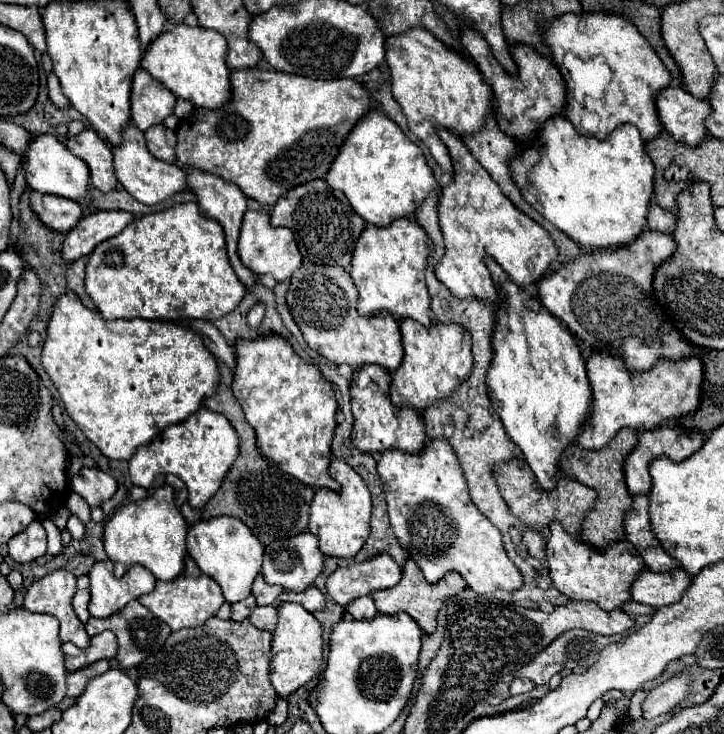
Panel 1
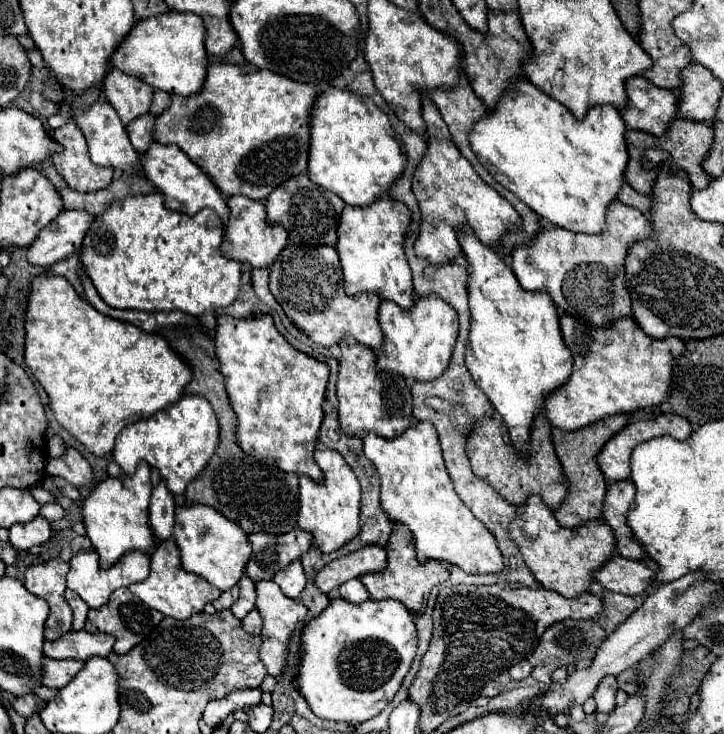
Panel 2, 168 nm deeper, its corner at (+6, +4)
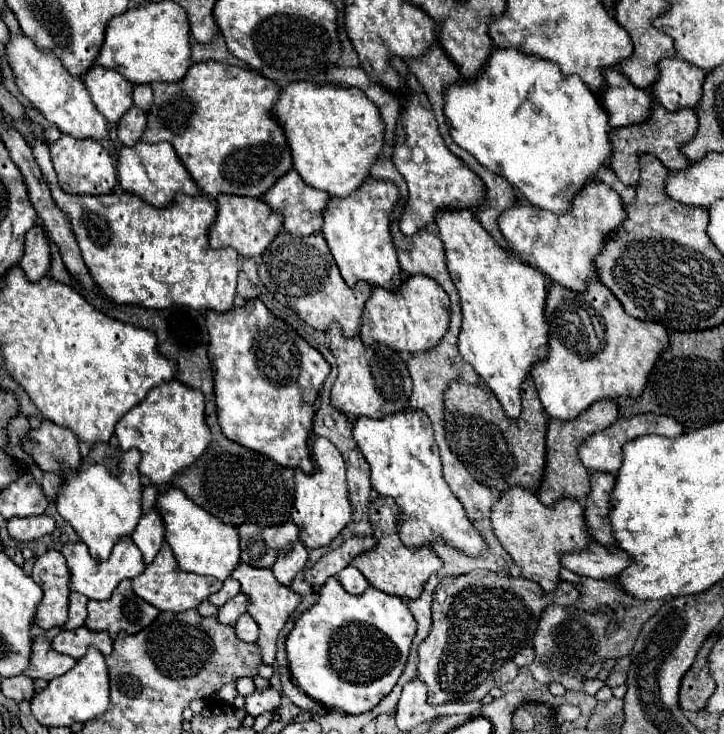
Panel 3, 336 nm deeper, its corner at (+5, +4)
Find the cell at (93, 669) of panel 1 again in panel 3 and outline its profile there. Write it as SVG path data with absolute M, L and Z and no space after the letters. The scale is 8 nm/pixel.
M42 635L32 639L32 657L30 657L30 667L24 671L24 675L32 677L32 679L54 679L64 675L66 671L70 671L76 665L74 657L68 655L60 655L50 647L50 641Z

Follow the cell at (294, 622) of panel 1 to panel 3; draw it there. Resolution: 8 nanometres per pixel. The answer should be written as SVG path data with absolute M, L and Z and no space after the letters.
M238 563L236 569L232 571L234 579L240 581L240 591L250 599L248 603L248 615L254 617L254 621L258 623L260 627L260 635L258 635L258 641L256 645L260 647L260 653L262 653L262 663L266 665L274 665L274 655L276 655L276 637L280 633L280 629L284 627L286 619L290 617L290 613L298 607L300 603L300 595L294 593L290 587L284 587L276 581L276 577L272 575L270 569L256 569L256 567L250 567L250 565L244 565L244 563Z

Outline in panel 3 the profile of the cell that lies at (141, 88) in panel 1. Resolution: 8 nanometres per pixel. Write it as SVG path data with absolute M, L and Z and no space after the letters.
M94 65L82 77L92 103L108 123L118 123L120 117L132 107L132 83L126 77L120 77L114 69L100 69Z

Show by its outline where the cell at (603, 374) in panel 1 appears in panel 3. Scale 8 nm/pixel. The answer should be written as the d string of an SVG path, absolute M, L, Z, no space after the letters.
M596 279L588 281L582 293L576 293L572 289L562 289L562 285L550 281L544 309L546 309L546 323L548 323L548 337L550 337L548 355L544 361L538 361L532 367L530 375L536 383L546 413L560 421L578 417L584 409L588 409L592 403L600 401L602 397L604 399L638 397L646 385L646 379L660 351L668 347L668 333L662 325L654 321L640 321L628 317L620 301L616 301L616 297L612 295L612 291L602 283L598 283Z

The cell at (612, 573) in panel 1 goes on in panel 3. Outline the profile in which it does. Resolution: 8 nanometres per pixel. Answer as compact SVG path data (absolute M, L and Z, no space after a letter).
M512 487L500 495L500 499L492 505L490 521L494 535L512 561L522 569L522 575L538 583L546 593L552 593L556 589L556 581L560 581L560 553L584 549L590 541L584 525L584 509L576 499L562 497L556 505L544 505L532 491L522 487Z

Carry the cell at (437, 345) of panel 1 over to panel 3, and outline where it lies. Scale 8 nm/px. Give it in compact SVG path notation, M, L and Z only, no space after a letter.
M410 275L402 281L396 293L372 287L370 299L364 305L360 321L360 339L370 345L380 341L396 351L420 353L440 343L450 323L450 301L446 291L428 275Z

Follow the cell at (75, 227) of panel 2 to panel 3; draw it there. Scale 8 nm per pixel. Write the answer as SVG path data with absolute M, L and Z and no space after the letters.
M36 225L26 233L24 243L24 257L20 261L20 267L24 269L26 277L30 281L38 281L44 277L50 269L50 249L48 249L48 237L46 231Z

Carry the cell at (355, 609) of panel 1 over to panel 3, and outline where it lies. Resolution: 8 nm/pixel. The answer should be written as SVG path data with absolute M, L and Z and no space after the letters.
M348 565L348 569L342 569L338 573L338 579L344 585L344 589L352 595L360 595L368 589L368 581L364 579L364 575L354 565Z

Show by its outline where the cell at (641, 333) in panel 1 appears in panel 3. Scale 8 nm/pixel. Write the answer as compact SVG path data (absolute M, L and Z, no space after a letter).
M594 179L588 181L588 185L584 185L584 189L572 199L572 209L568 209L568 213L548 213L526 199L518 199L512 209L500 213L498 227L524 263L540 269L552 281L568 289L584 291L588 279L598 277L592 257L604 249L604 237L616 231L624 217L624 205L618 193L606 183Z

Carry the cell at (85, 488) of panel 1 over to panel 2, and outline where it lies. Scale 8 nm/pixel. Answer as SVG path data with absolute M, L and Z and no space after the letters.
M67 447L67 453L61 459L47 461L47 473L63 477L65 481L75 485L77 489L87 487L87 485L93 483L91 465L87 463L87 459L79 451L71 449L71 447Z

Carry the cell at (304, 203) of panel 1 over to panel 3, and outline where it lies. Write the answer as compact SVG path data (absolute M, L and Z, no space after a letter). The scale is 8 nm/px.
M294 169L264 193L264 201L282 213L286 231L296 237L320 231L322 209L328 205L328 199L330 195L326 191L308 187Z

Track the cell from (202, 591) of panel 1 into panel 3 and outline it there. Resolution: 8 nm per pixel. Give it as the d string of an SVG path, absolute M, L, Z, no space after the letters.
M162 543L158 555L154 557L154 561L144 569L144 573L140 573L140 577L132 579L132 587L134 593L144 599L146 603L158 607L160 611L188 611L188 609L196 609L200 601L208 599L212 593L220 591L222 583L216 581L214 577L204 577L204 575L196 575L196 573L186 573L176 565L174 553L170 549L168 543Z

